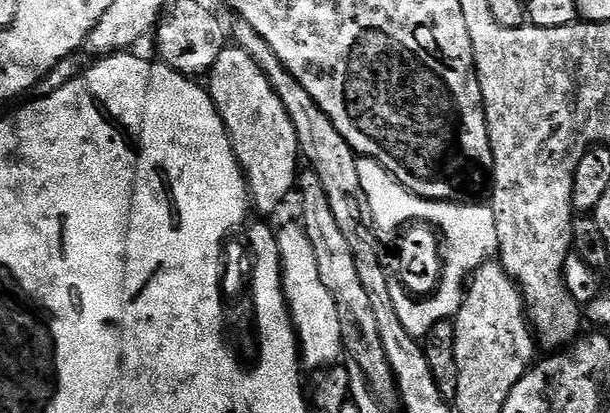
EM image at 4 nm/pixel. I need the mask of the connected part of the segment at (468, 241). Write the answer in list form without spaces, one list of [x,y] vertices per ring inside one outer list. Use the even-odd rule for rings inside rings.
[[[359,158],[356,173],[360,173],[360,189],[369,222],[377,230],[379,227],[379,232],[392,231],[393,223],[414,219],[414,215],[422,215],[422,219],[434,219],[434,223],[438,223],[438,227],[446,231],[446,287],[442,287],[442,295],[438,295],[438,299],[430,299],[430,303],[410,303],[410,299],[402,299],[402,295],[392,295],[396,313],[400,313],[400,322],[404,324],[404,329],[408,329],[408,333],[415,337],[425,337],[432,325],[445,319],[453,319],[458,314],[462,308],[468,280],[475,271],[479,271],[485,263],[491,262],[497,256],[498,238],[494,210],[488,205],[479,205],[474,201],[440,203],[436,199],[421,199],[403,183],[396,181],[396,177],[374,159]]]

